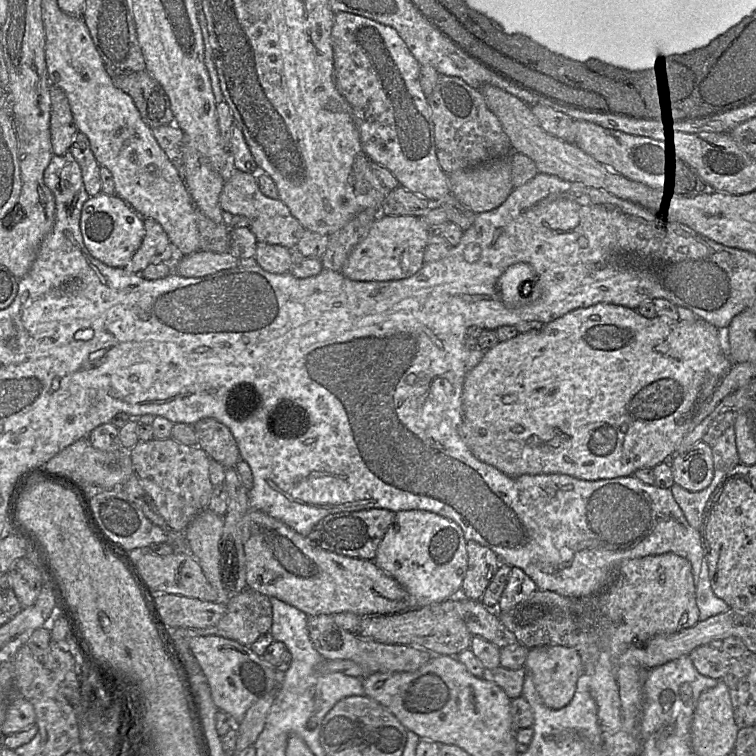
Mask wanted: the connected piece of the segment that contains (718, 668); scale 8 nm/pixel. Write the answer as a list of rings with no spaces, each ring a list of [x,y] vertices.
[[[709,644],[698,646],[690,652],[689,657],[701,675],[715,679],[725,677],[733,661]]]

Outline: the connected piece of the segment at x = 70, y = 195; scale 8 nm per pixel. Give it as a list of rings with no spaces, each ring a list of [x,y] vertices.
[[[68,151],[64,155],[53,155],[44,172],[44,183],[55,197],[55,222],[59,232],[65,227],[64,205],[69,206],[81,203],[83,205],[91,196],[87,193],[81,168]]]

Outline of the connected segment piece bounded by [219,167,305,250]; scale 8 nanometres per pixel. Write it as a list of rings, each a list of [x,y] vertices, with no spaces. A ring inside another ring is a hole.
[[[230,167],[219,196],[221,209],[233,215],[248,218],[249,228],[257,242],[281,245],[290,250],[295,249],[305,229],[280,199],[272,199],[262,194],[256,176],[257,174],[241,172]]]

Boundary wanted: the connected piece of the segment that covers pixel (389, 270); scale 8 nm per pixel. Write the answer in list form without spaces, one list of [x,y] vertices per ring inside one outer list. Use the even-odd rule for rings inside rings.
[[[379,215],[350,253],[340,271],[354,281],[392,281],[415,275],[425,264],[424,252],[432,232],[416,216]]]

